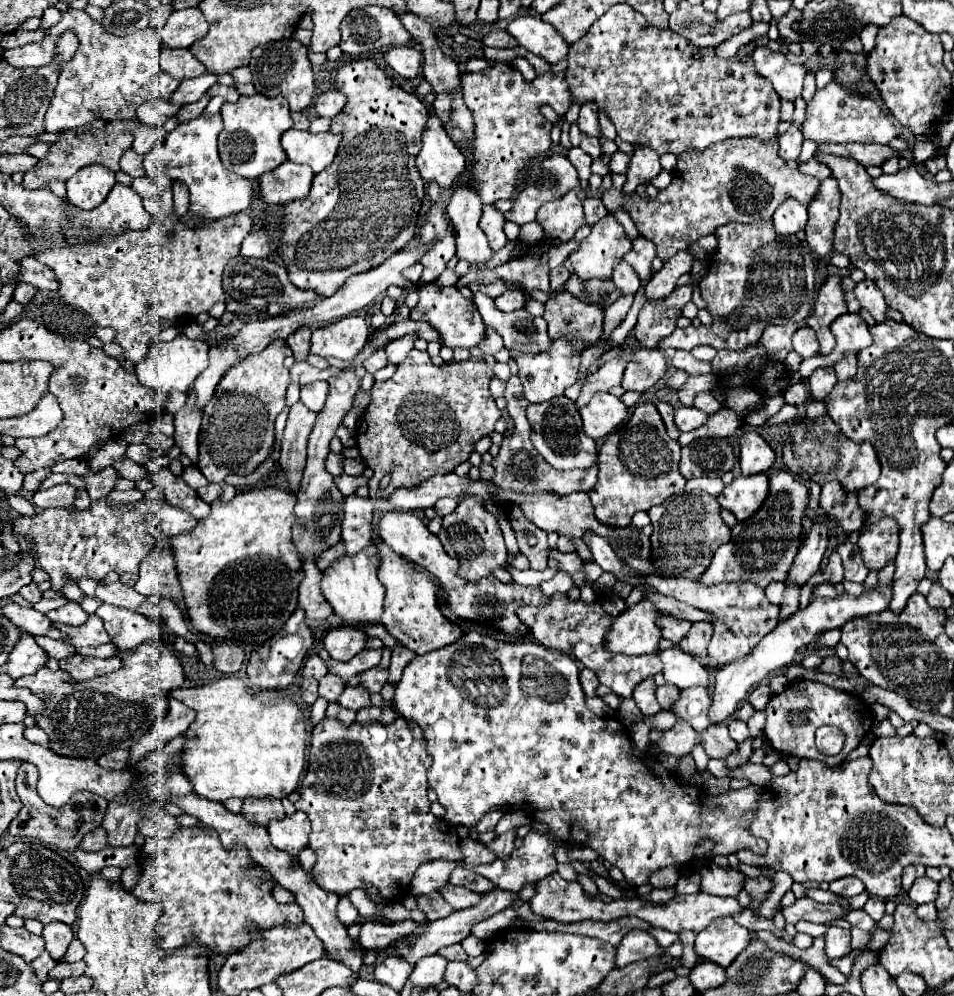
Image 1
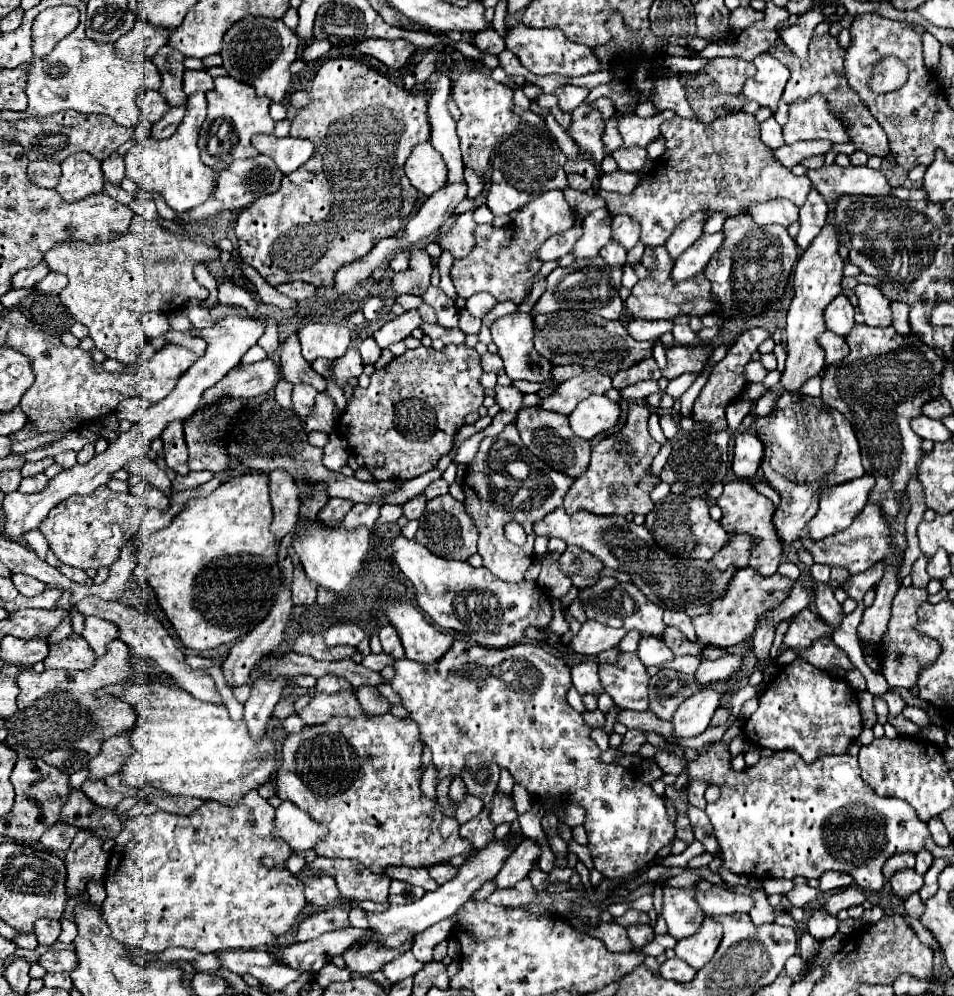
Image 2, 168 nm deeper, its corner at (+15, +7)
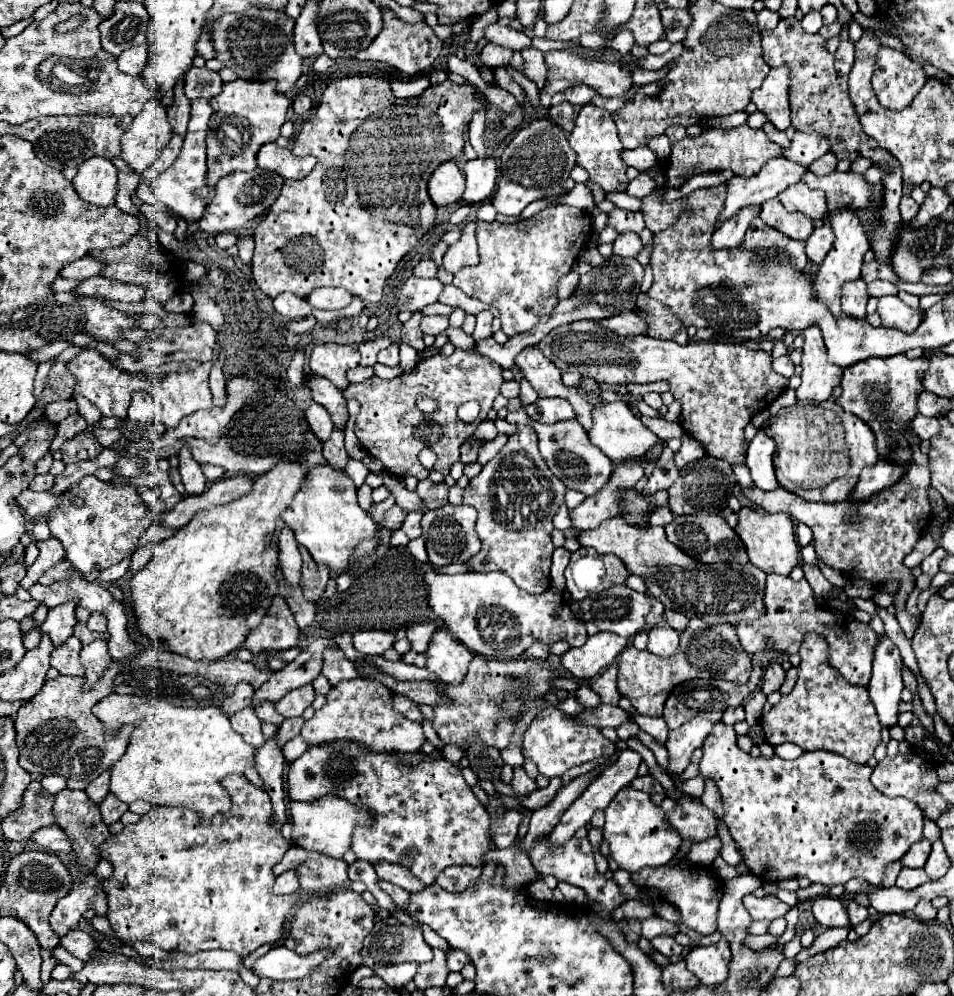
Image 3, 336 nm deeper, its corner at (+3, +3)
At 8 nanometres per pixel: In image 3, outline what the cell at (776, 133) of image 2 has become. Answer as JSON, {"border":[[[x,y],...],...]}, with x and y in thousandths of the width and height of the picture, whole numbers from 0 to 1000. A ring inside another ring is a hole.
{"border":[[[802,124],[800,127],[800,131],[802,131],[802,135],[804,135],[804,139],[808,141],[808,143],[812,143],[812,145],[817,145],[819,149],[827,149],[827,145],[829,145],[829,141],[825,139],[825,135],[823,133],[819,133],[819,131],[814,131],[814,129],[810,129],[810,124]]]}

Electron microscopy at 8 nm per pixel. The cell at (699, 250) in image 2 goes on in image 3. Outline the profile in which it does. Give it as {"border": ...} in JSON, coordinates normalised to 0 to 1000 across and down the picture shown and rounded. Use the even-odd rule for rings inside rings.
{"border":[[[794,207],[779,209],[773,213],[768,219],[764,219],[745,239],[745,249],[756,251],[756,249],[773,249],[779,243],[779,237],[783,233],[785,223],[794,217]]]}

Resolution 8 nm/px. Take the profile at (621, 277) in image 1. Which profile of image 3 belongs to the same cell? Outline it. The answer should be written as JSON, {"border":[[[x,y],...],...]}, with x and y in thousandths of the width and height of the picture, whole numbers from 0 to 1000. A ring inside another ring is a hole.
{"border":[[[649,235],[649,239],[643,245],[643,255],[651,259],[668,259],[668,255],[674,251],[674,245],[668,235]]]}

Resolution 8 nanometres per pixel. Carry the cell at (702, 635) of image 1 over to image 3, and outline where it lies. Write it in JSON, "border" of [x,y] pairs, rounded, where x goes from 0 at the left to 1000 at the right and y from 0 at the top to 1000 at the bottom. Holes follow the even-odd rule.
{"border":[[[697,612],[697,620],[699,620],[699,627],[703,631],[708,631],[710,635],[716,635],[718,629],[720,629],[720,624],[722,624],[714,614],[705,614],[705,612]]]}

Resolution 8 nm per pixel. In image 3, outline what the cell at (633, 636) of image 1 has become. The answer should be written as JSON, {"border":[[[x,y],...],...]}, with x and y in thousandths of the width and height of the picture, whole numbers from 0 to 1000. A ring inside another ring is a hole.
{"border":[[[626,635],[615,641],[607,651],[599,651],[588,659],[588,665],[594,675],[603,681],[622,681],[632,671],[645,665],[645,661],[657,651],[659,643],[643,635]]]}

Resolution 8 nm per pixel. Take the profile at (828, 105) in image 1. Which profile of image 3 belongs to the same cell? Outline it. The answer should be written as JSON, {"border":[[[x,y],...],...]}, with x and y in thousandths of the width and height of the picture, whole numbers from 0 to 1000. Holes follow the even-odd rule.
{"border":[[[833,133],[829,141],[829,149],[821,151],[821,157],[825,161],[846,167],[867,153],[869,153],[869,139],[863,137],[861,133],[848,133],[848,135]]]}

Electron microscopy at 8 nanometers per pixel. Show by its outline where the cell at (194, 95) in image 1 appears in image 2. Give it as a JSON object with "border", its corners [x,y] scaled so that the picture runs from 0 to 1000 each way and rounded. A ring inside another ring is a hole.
{"border":[[[162,90],[150,92],[146,96],[144,104],[146,104],[146,112],[148,112],[148,118],[146,120],[154,120],[158,124],[167,122],[173,116],[173,112],[177,110],[177,106],[173,104],[171,96],[167,92],[162,92]]]}

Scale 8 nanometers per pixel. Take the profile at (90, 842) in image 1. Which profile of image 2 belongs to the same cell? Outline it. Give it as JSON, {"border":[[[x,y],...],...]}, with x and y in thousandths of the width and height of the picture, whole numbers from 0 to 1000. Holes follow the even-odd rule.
{"border":[[[58,827],[41,841],[41,845],[49,853],[64,853],[66,855],[68,851],[72,851],[79,837],[81,837],[81,831],[72,831],[72,827]]]}

